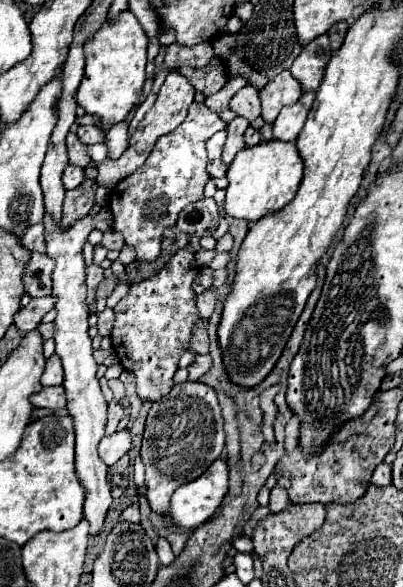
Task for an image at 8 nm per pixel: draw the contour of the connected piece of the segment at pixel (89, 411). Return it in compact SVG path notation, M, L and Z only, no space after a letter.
M103 207L97 217L84 217L80 223L74 223L68 231L52 225L48 215L44 217L46 227L46 255L56 261L56 267L52 271L52 295L56 297L56 319L54 319L54 341L56 341L56 353L62 359L64 367L64 387L68 397L68 411L74 419L76 429L76 473L78 479L86 491L84 501L84 517L90 521L90 535L100 535L104 531L104 521L108 515L108 509L112 505L110 487L106 481L108 465L98 457L98 443L104 435L106 427L106 399L100 391L96 371L98 365L92 357L92 343L88 335L88 303L86 303L86 283L84 283L84 255L82 245L88 241L88 235L93 229L108 231L112 227L112 213L109 208Z

